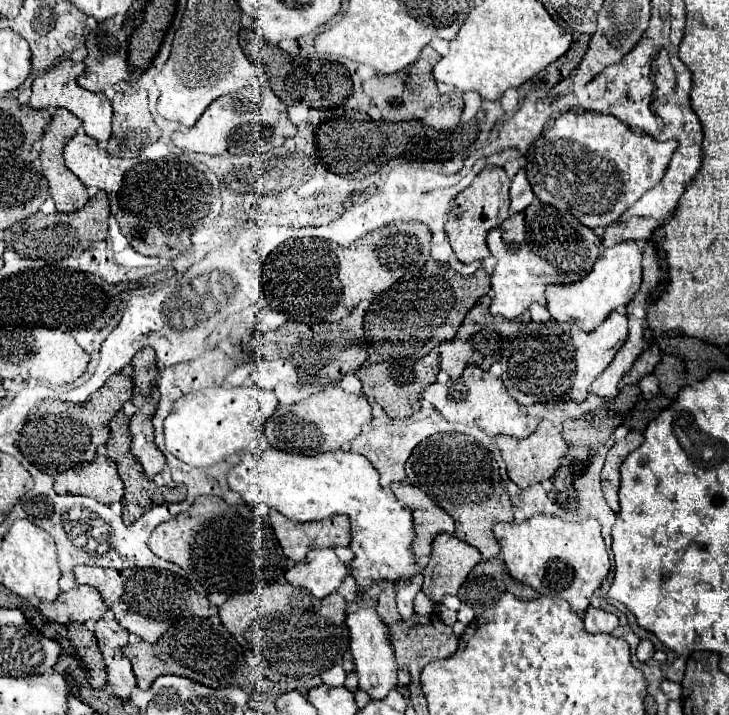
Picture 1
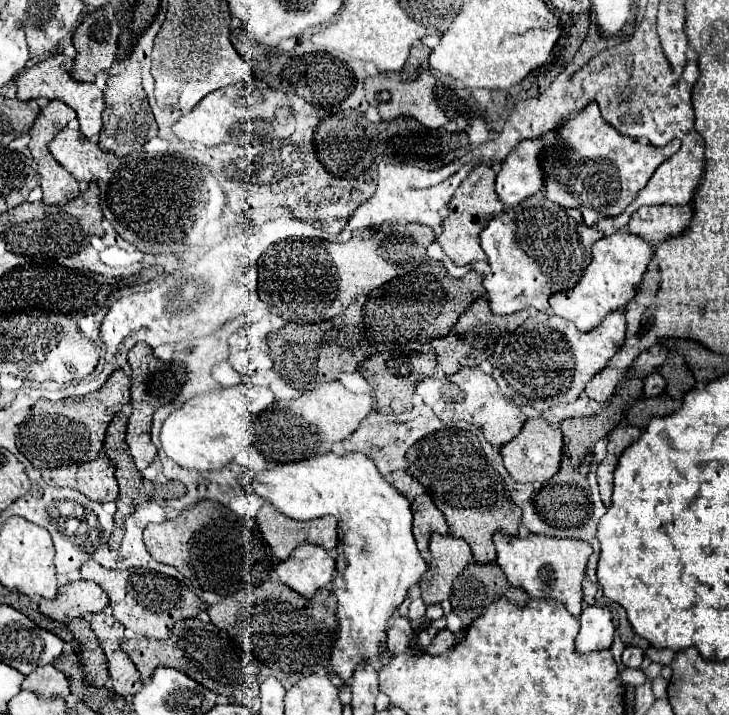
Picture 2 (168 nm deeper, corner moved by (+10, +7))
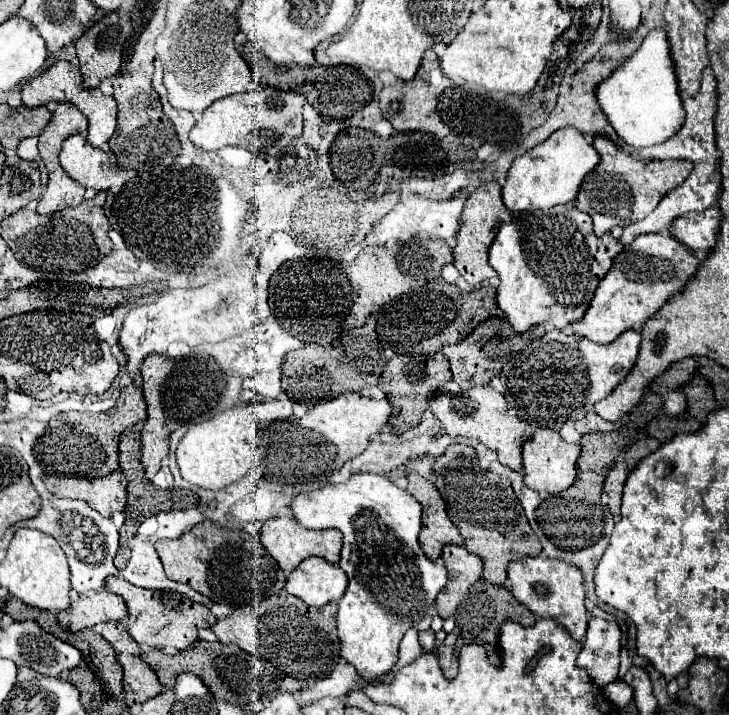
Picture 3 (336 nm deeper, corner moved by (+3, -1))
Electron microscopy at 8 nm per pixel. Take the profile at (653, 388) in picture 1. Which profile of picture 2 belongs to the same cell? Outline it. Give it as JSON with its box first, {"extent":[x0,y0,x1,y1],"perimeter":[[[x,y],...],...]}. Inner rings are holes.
{"extent":[644,373,666,397],"perimeter":[[[650,373],[646,379],[644,379],[644,395],[646,397],[656,397],[664,391],[666,383],[664,383],[664,377],[660,373]]]}

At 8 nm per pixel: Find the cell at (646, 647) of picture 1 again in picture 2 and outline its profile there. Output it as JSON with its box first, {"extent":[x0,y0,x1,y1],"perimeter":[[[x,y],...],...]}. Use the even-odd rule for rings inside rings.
{"extent":[622,647,644,669],"perimeter":[[[626,647],[622,653],[622,661],[630,669],[638,669],[642,663],[642,657],[644,657],[644,651],[640,647]]]}

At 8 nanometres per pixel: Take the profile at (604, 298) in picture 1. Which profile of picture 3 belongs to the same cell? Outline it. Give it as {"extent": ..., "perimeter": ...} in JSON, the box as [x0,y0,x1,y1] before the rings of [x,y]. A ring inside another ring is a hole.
{"extent":[573,235,701,345],"perimeter":[[[639,235],[631,247],[617,255],[613,271],[601,279],[589,311],[585,313],[585,319],[581,319],[581,323],[573,323],[573,331],[593,343],[609,345],[621,333],[629,329],[641,329],[665,303],[669,303],[677,293],[685,289],[685,283],[697,273],[699,267],[701,259],[695,257],[689,247],[677,243],[677,239],[671,235]]]}

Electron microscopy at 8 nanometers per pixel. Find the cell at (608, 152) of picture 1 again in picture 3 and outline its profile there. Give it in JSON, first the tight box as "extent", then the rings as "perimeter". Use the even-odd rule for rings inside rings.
{"extent":[575,139,693,235],"perimeter":[[[595,139],[593,145],[601,155],[601,163],[587,175],[577,195],[575,207],[589,213],[595,221],[595,235],[611,231],[615,225],[631,225],[653,211],[659,201],[679,187],[693,171],[689,161],[643,161],[627,155],[611,139]]]}

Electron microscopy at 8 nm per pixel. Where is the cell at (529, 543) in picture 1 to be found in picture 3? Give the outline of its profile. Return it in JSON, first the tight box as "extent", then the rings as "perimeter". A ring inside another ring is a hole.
{"extent":[507,555,587,641],"perimeter":[[[539,555],[539,557],[529,557],[509,563],[507,573],[511,583],[509,585],[511,593],[533,615],[561,623],[575,641],[581,641],[585,637],[587,631],[587,609],[583,605],[585,589],[583,589],[583,575],[577,567],[571,567],[569,563],[559,559],[549,559]]]}

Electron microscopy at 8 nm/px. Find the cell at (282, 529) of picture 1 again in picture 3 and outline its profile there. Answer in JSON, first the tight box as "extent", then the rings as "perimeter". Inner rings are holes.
{"extent":[261,515,341,571],"perimeter":[[[285,515],[285,517],[277,517],[271,519],[263,525],[263,533],[261,533],[261,545],[265,547],[265,551],[277,561],[277,565],[283,571],[293,571],[303,559],[307,557],[323,557],[329,563],[339,563],[339,551],[341,551],[341,533],[333,531],[333,529],[325,529],[325,531],[311,531],[305,529],[301,523],[297,523],[295,517]]]}

